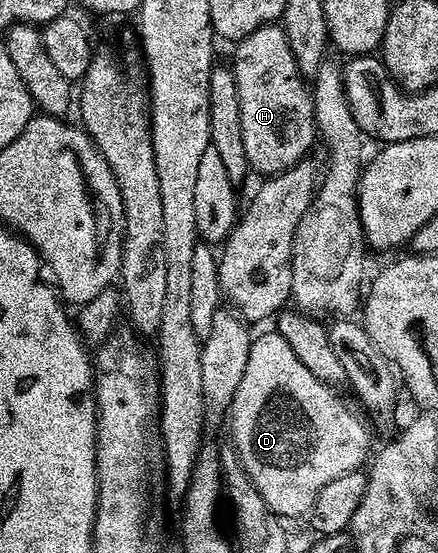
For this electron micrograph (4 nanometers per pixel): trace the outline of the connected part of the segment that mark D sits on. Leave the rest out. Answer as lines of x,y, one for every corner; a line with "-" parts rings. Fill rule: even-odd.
269,332
269,334
262,335
261,338
259,335
253,341
250,360
246,362
246,373
242,376
242,384
238,384
238,392
234,392
232,397
230,422
232,418
233,439
231,438
231,441
236,447
237,454
240,455
254,488
258,488
258,492
262,492
262,500
266,500
268,507
280,515
281,519
289,520
288,518
300,518
303,514
304,517
311,515
312,507
316,505
318,496
332,480
338,480
338,476
346,476
346,472
351,470
361,469
369,461
370,450
368,454
368,445
371,444
372,438
368,435
363,420
336,393
337,391
333,387
328,386
322,380
318,380
318,376
314,376
314,372
310,372
310,368
306,368
306,364
302,364
302,360
298,360
298,356
294,356
294,348
290,348
290,344
286,344
286,340
280,334

